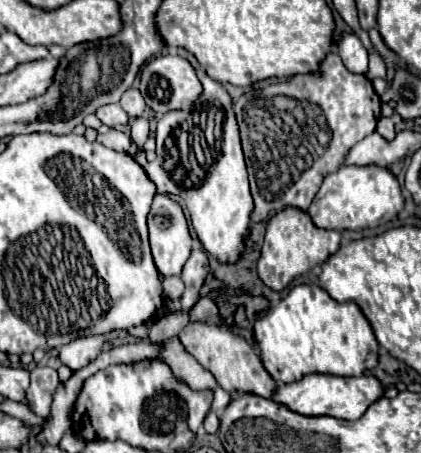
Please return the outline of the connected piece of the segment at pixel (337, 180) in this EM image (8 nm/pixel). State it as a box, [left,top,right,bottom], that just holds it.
[307,165,403,231]

